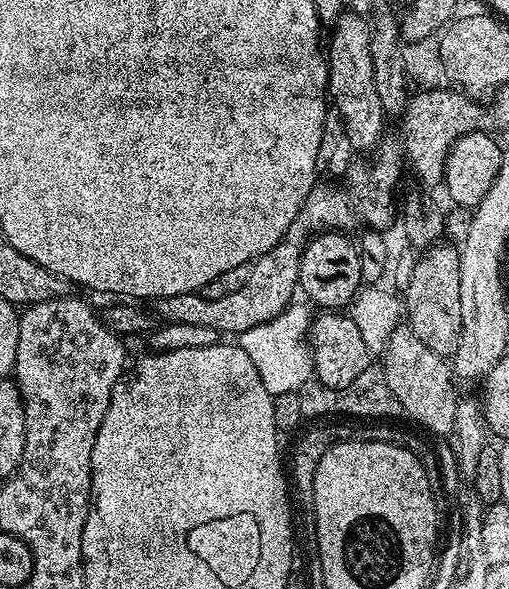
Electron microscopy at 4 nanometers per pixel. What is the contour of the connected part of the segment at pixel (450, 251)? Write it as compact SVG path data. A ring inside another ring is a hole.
M439 242L429 250L423 251L422 256L414 264L410 277L406 280L406 300L404 296L404 316L408 321L410 329L432 350L435 357L453 357L457 350L458 337L461 334L460 318L460 258L459 249L449 242Z

